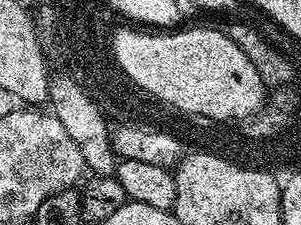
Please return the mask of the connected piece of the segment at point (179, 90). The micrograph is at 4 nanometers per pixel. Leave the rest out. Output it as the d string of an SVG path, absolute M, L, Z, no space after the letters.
M125 27L113 35L113 49L111 45L112 58L121 65L125 63L126 80L138 83L137 87L145 91L154 100L162 99L170 108L178 112L201 114L203 117L213 119L233 119L245 121L256 113L267 98L267 88L259 73L255 73L255 65L247 61L247 53L235 45L225 35L224 30L212 31L209 27L189 27L184 29L173 29L168 33L151 33L148 30L137 29L132 31Z

